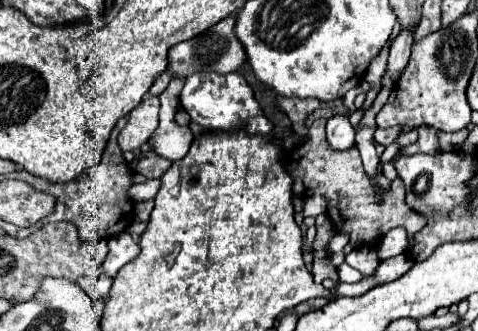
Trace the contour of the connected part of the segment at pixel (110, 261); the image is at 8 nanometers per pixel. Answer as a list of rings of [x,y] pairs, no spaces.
[[[121,232],[117,236],[111,236],[107,240],[107,258],[103,264],[103,270],[113,278],[127,262],[135,260],[139,256],[139,246],[137,242],[133,242],[133,238],[129,236],[129,232]]]

